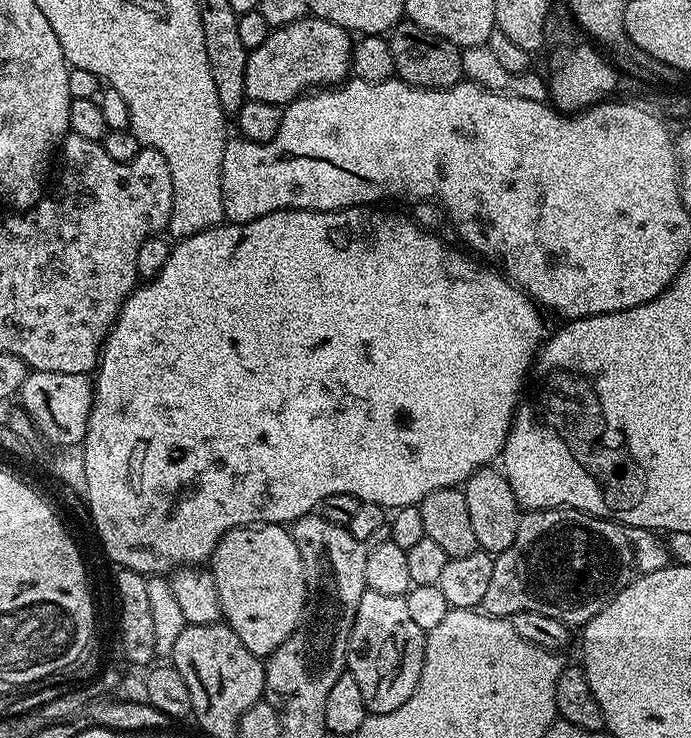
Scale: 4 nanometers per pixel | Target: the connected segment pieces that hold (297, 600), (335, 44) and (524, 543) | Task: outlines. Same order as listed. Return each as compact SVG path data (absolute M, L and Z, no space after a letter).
M257 524L231 528L216 541L210 571L218 586L223 623L238 634L242 646L261 658L272 655L299 626L308 602L302 554L294 546L291 531L283 524Z
M309 15L284 28L269 31L262 46L251 49L246 62L246 97L287 106L309 90L336 86L349 79L354 40L345 28Z
M541 508L528 510L520 517L518 534L506 550L495 557L496 573L490 578L486 598L482 598L480 608L487 616L510 618L519 612L546 614L558 618L569 626L583 626L594 614L606 607L630 582L654 570L669 567L670 557L665 541L655 531L617 524L615 520L604 520L579 512L577 508Z

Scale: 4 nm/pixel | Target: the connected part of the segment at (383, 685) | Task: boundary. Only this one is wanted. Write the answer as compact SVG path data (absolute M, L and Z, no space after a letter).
M365 590L362 602L358 602L358 614L354 614L354 626L348 643L347 675L358 682L362 689L362 702L373 716L390 714L390 710L398 710L410 694L418 686L418 678L424 665L424 642L426 634L413 622L406 607L403 596L394 594L378 594L378 590Z

